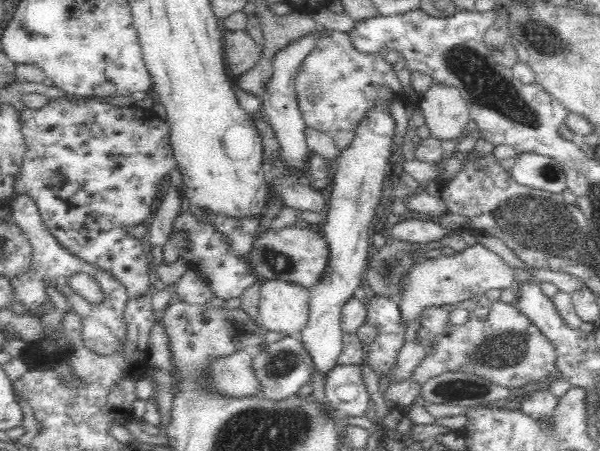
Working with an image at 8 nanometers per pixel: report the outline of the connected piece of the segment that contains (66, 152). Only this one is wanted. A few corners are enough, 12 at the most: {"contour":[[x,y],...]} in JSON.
{"contour":[[152,108],[20,112],[28,193],[63,246],[150,298],[176,165]]}

